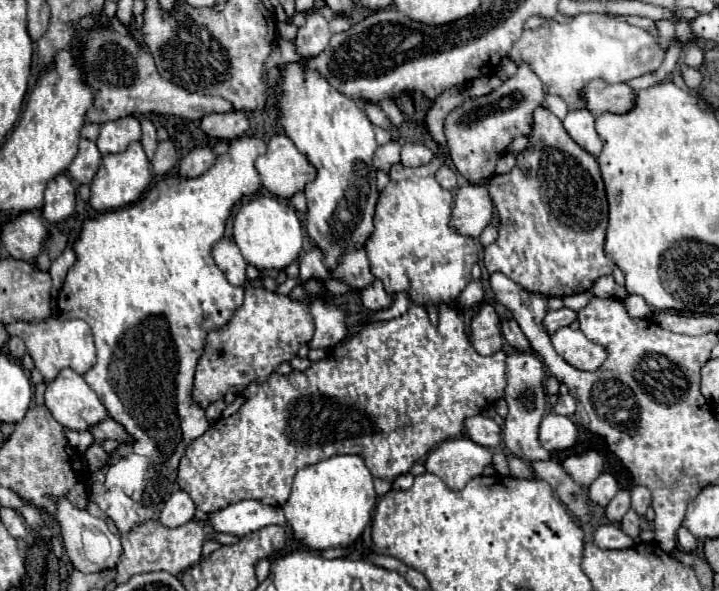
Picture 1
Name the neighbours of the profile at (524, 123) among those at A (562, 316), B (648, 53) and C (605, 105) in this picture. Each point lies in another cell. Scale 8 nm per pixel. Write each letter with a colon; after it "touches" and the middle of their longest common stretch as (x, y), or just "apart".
A: apart
B: touches (536, 75)
C: apart

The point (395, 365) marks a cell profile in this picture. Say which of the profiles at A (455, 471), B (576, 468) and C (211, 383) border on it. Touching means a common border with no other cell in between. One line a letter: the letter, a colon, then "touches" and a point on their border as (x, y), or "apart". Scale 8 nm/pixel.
A: touches (440, 442)
B: apart
C: touches (259, 382)

